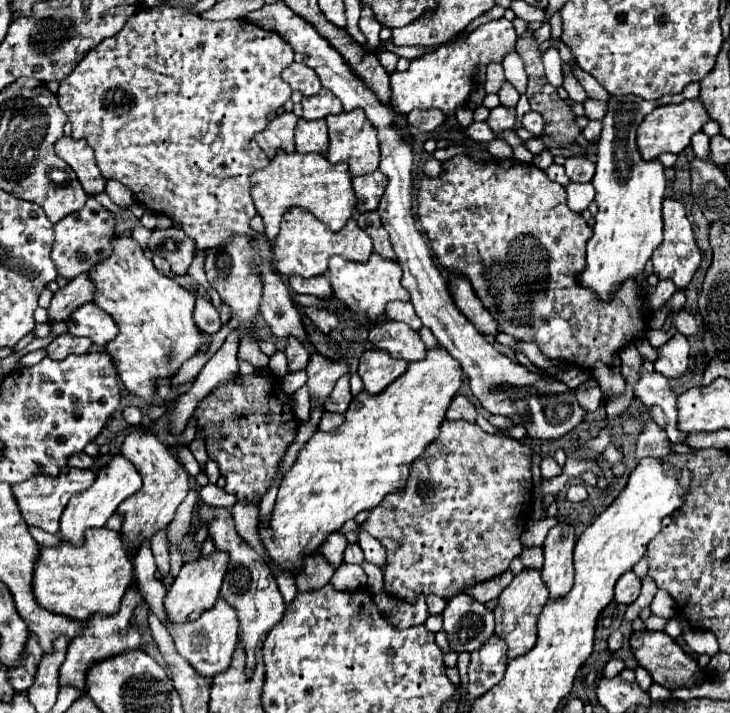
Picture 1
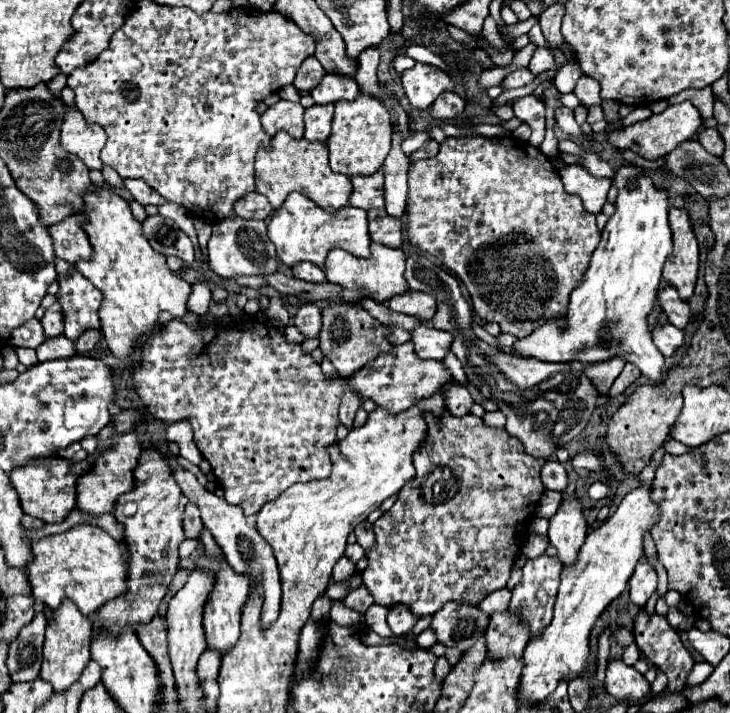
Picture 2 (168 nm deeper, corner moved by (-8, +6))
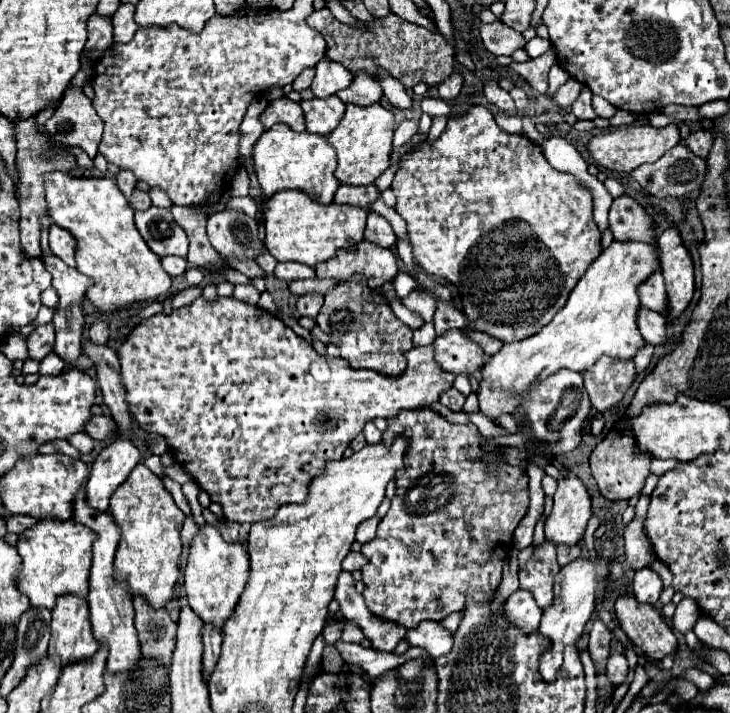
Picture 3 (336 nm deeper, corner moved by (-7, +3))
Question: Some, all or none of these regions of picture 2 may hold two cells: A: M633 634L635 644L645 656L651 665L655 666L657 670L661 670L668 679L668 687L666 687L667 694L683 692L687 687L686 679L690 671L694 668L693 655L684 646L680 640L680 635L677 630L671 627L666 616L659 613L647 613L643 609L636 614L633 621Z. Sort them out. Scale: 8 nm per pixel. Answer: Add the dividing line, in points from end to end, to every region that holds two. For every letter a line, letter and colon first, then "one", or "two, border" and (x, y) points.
A: one

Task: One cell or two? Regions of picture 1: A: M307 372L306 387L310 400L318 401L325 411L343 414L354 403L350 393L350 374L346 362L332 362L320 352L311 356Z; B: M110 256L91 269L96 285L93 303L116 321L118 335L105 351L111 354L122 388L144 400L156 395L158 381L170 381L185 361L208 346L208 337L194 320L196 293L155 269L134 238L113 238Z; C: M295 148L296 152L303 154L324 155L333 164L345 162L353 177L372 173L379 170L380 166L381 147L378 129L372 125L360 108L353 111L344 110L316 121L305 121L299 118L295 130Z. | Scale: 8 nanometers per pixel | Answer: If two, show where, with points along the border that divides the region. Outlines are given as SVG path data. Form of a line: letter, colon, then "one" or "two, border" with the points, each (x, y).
A: two, border (348, 374), (345, 373), (335, 383), (323, 404)
B: one
C: two, border (325, 119), (329, 141), (325, 155)

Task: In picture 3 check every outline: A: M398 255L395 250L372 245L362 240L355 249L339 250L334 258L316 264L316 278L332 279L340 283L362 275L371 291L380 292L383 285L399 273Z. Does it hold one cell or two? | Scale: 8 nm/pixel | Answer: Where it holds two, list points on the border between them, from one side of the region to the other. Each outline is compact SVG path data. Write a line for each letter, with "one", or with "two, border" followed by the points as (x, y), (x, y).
A: one

